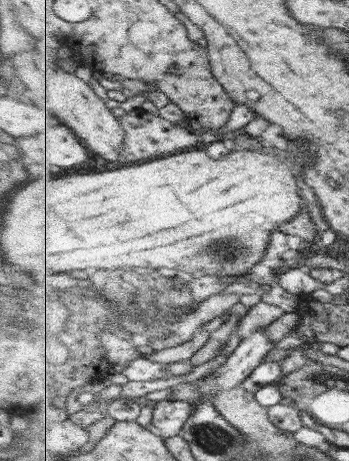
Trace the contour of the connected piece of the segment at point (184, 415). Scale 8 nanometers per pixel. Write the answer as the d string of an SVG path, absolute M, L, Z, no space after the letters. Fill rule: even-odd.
M163 400L153 408L150 427L165 440L182 434L185 422L198 410L194 404L181 400Z

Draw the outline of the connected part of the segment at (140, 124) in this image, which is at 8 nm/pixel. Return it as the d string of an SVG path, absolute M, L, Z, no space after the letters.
M139 108L129 111L120 118L121 125L125 129L125 144L123 144L123 155L127 160L153 161L167 156L173 156L181 152L189 151L197 146L200 137L197 132L190 128L181 128L159 115L153 116Z

